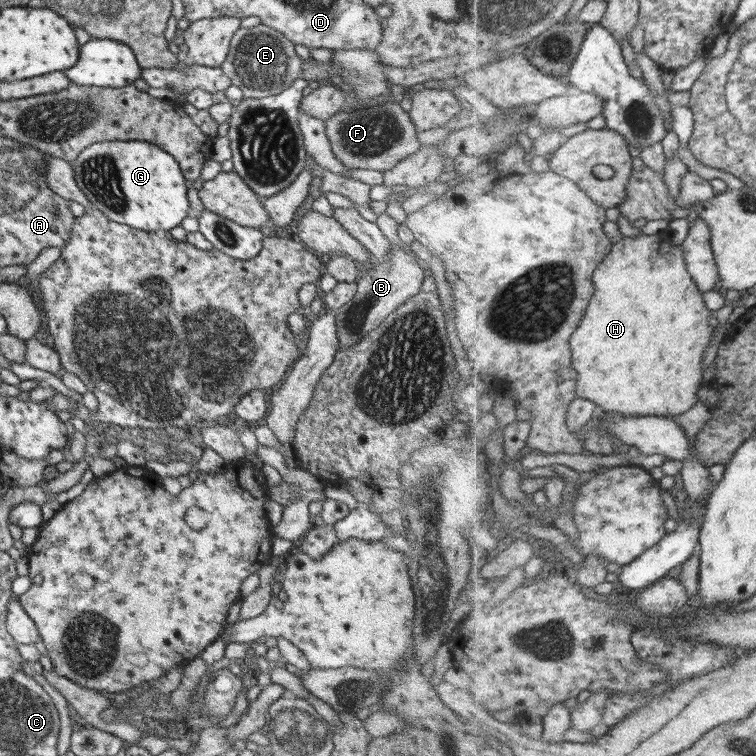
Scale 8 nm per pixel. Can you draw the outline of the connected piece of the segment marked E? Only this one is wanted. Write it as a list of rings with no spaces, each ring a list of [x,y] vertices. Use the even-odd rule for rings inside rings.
[[[258,25],[250,28],[238,28],[229,41],[229,53],[219,68],[229,78],[231,85],[239,88],[242,98],[267,98],[280,94],[297,81],[301,73],[302,60],[294,52],[294,44],[283,34]]]

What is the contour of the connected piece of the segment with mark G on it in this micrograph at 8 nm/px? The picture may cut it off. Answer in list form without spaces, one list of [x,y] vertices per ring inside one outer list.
[[[144,140],[101,141],[84,148],[70,163],[73,169],[75,186],[95,208],[109,220],[126,224],[131,228],[153,233],[179,226],[180,222],[189,216],[189,202],[186,190],[189,185],[182,176],[177,161],[163,149]]]

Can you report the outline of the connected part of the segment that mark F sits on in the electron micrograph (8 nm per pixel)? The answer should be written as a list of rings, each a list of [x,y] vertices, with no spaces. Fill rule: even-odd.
[[[390,98],[389,102],[381,106],[351,103],[344,110],[333,113],[323,124],[331,152],[348,172],[351,169],[363,169],[383,173],[419,147],[408,112],[401,110],[395,98]]]

